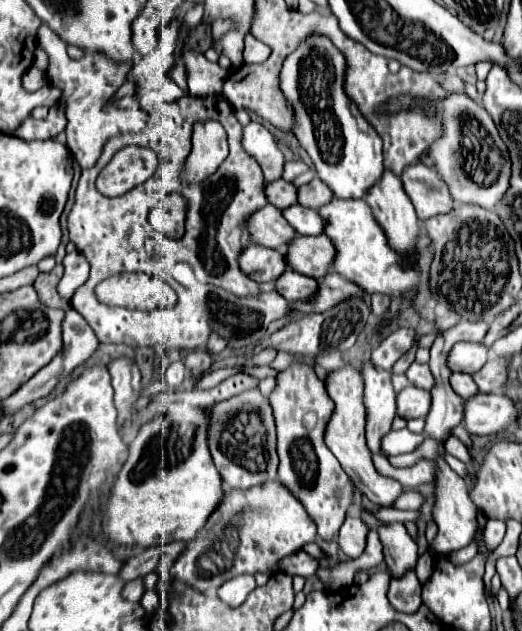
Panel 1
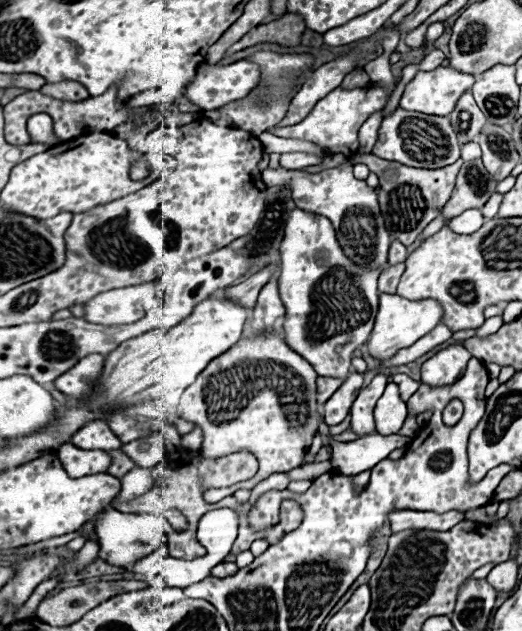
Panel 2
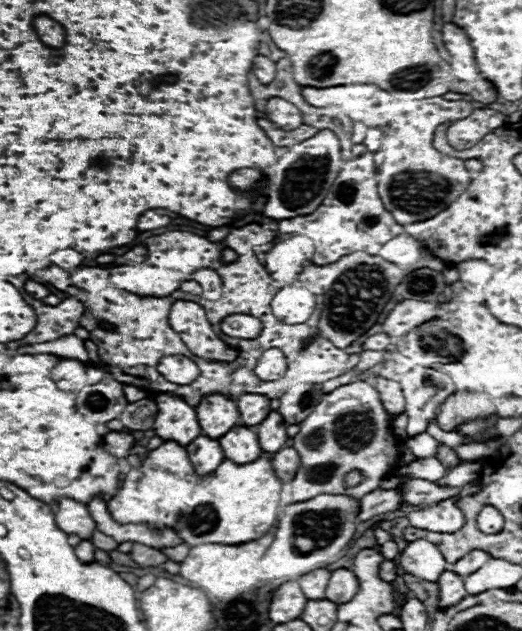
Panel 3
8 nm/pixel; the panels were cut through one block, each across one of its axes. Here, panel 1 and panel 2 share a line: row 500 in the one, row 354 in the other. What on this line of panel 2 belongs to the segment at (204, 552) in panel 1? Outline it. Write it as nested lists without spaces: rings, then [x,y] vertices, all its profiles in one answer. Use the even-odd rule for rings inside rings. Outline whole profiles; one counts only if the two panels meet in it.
[[[274,332],[260,334],[258,338],[242,338],[198,374],[196,382],[184,390],[176,412],[180,418],[202,428],[204,442],[200,450],[204,456],[218,458],[246,448],[254,452],[259,462],[258,474],[248,481],[226,488],[206,488],[206,502],[218,502],[239,489],[251,490],[274,472],[290,472],[302,466],[302,456],[312,444],[320,418],[316,406],[316,378],[314,368],[300,354],[290,350],[284,336]]]

